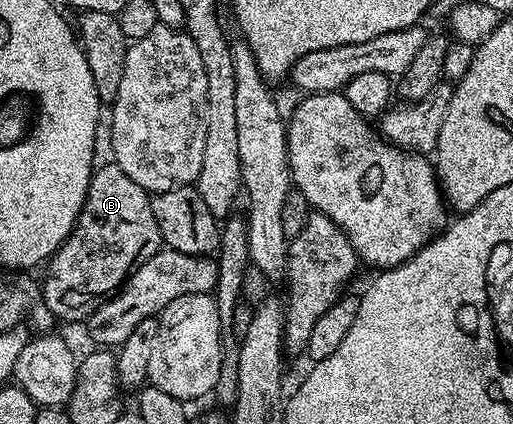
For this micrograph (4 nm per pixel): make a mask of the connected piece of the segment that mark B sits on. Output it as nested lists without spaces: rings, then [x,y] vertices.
[[[116,163],[108,164],[94,168],[81,214],[69,237],[47,262],[49,270],[39,293],[50,313],[60,320],[69,321],[73,313],[88,310],[89,297],[105,299],[116,293],[140,262],[163,248],[150,194]]]

